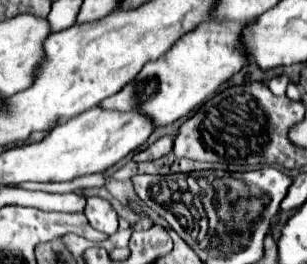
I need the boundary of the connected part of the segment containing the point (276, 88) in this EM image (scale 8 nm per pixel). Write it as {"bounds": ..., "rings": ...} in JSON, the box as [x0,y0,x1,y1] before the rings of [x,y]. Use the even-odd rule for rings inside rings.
{"bounds":[267,74,290,96],"rings":[[[282,74],[268,81],[267,85],[273,94],[284,96],[286,95],[286,89],[289,83],[290,79],[286,75]]]}

